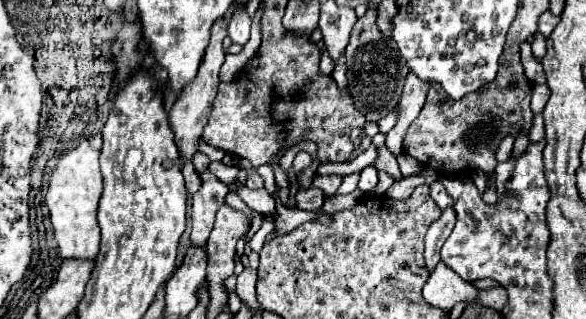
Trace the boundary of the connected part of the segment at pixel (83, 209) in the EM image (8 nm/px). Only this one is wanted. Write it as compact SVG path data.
M86 140L74 150L60 156L46 194L46 204L52 214L54 236L62 258L82 258L94 260L100 248L100 226L96 220L98 200L102 196L102 174L98 164L100 150L92 148Z

